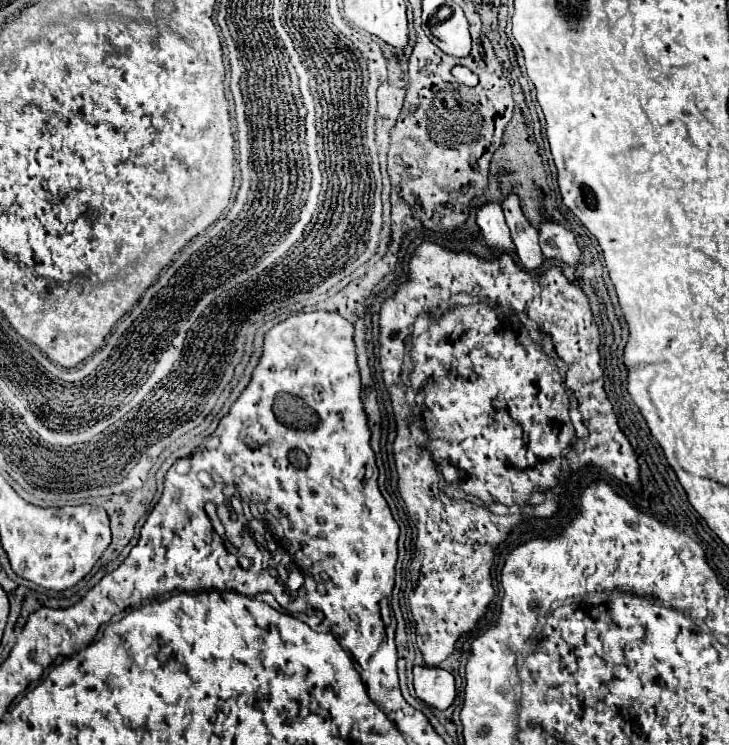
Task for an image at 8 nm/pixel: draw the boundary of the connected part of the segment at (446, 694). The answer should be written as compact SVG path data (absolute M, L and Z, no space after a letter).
M414 666L414 690L420 700L424 700L428 706L434 706L438 710L446 710L454 696L454 676L442 668L434 666Z

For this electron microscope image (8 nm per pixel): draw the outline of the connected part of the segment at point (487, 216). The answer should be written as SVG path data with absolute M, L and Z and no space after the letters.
M492 202L492 204L478 208L476 222L482 230L486 244L492 248L492 252L496 256L500 256L502 252L510 252L510 254L516 252L516 248L512 246L512 236L510 236L510 230L506 226L504 212L502 212L500 204Z

